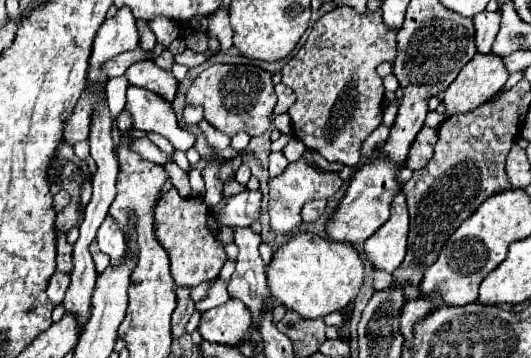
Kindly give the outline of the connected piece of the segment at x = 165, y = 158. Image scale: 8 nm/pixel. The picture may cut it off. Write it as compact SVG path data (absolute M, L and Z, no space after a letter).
M139 138L135 140L135 150L141 154L141 158L147 158L155 164L167 164L167 162L173 162L173 156L171 154L165 154L163 150L159 150L149 138Z

